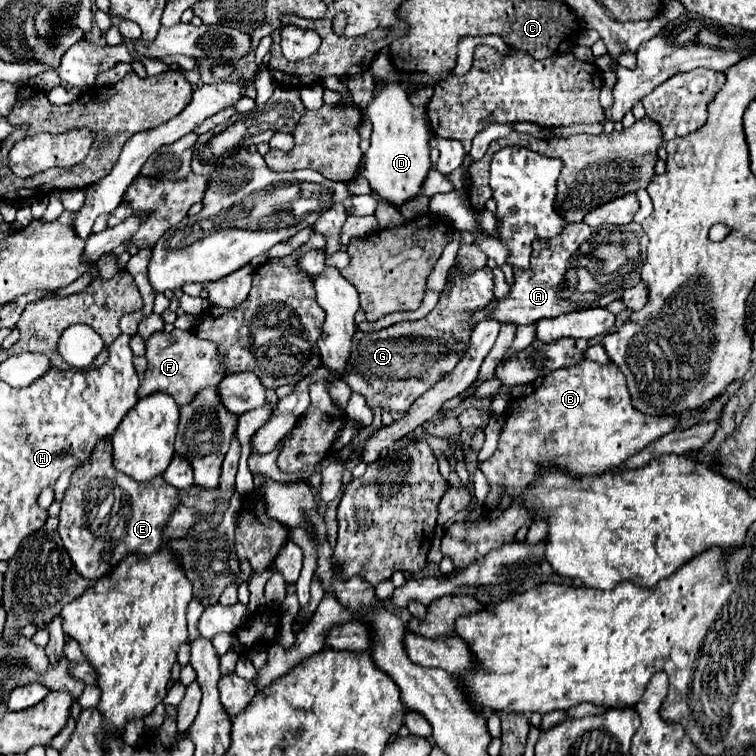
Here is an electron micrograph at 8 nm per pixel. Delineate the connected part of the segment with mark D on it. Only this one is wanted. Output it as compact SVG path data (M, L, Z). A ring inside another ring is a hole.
M380 53L372 65L370 71L376 79L388 81L382 93L374 99L374 103L368 107L368 117L372 121L372 137L370 137L370 149L364 153L364 165L360 167L360 173L370 181L370 187L374 193L378 193L382 199L394 203L400 207L406 199L416 197L426 173L430 171L430 149L428 141L432 137L428 127L428 115L426 109L414 107L408 101L408 93L400 87L398 75L394 73L392 61L388 55Z

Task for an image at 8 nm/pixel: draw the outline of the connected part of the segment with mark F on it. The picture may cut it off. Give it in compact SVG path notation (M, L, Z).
M174 329L170 333L158 331L146 341L146 359L148 369L144 381L140 383L140 397L146 397L156 391L164 391L176 399L178 405L192 401L192 397L208 385L218 385L224 377L224 367L218 361L216 343L198 339L194 331Z

